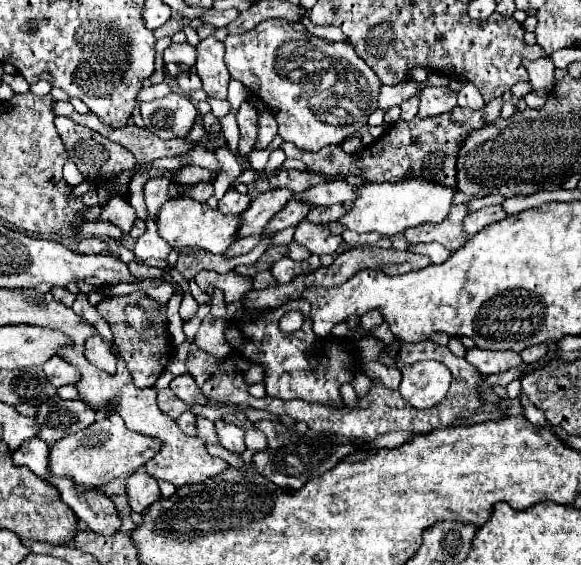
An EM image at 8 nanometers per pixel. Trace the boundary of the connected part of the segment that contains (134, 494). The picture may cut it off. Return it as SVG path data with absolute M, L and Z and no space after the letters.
M133 472L127 478L125 488L133 512L143 512L149 504L153 504L161 496L157 480L153 480L153 476L149 476L147 472Z

